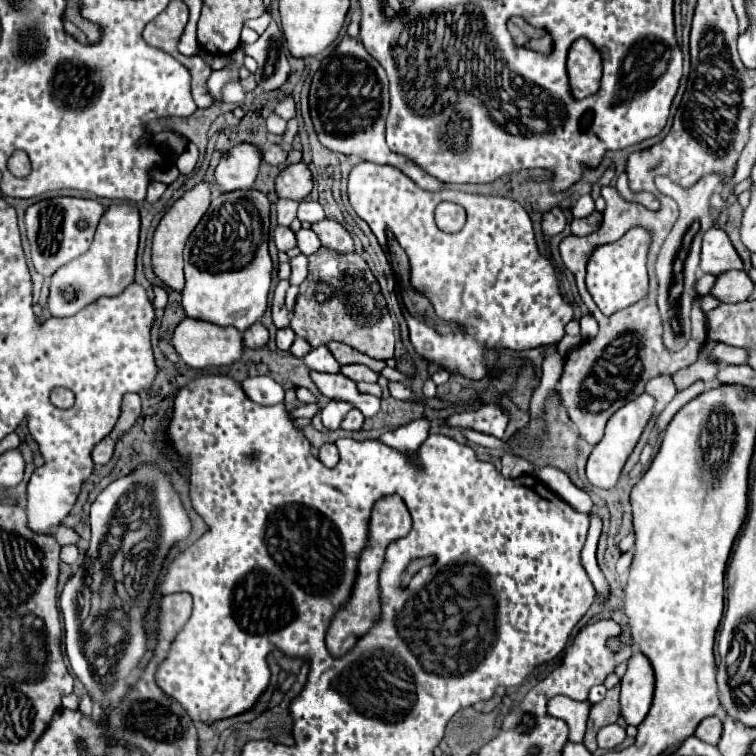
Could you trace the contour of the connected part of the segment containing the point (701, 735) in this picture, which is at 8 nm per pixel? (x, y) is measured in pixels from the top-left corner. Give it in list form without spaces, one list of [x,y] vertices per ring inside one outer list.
[[[716,715],[704,719],[704,721],[698,725],[698,729],[696,729],[694,735],[696,735],[698,739],[710,743],[710,745],[718,745],[718,741],[720,741],[720,737],[722,737],[722,719],[716,717]]]

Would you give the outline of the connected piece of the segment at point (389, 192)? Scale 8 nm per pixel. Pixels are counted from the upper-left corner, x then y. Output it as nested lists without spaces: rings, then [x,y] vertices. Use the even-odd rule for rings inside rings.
[[[366,161],[354,165],[350,171],[348,199],[358,217],[360,205],[368,205],[366,207],[368,213],[362,215],[380,217],[382,223],[392,229],[396,241],[410,259],[410,285],[430,299],[432,307],[436,309],[436,315],[440,315],[448,323],[456,323],[458,327],[462,327],[460,331],[450,335],[438,335],[436,331],[426,331],[426,335],[410,335],[414,351],[428,363],[436,363],[456,377],[482,379],[494,369],[496,349],[526,351],[540,345],[558,343],[564,337],[564,327],[574,317],[572,305],[564,303],[552,263],[538,253],[532,221],[524,207],[514,199],[466,195],[456,191],[430,193],[420,189],[398,167],[376,165]],[[440,201],[454,201],[466,207],[468,219],[462,231],[444,233],[438,229],[434,221],[434,209],[438,207]]]

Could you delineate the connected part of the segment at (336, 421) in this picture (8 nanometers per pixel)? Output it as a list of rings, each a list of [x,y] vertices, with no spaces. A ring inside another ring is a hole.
[[[330,401],[324,411],[322,411],[322,423],[326,429],[338,429],[342,419],[346,417],[346,413],[352,409],[350,403],[342,403],[342,401]]]

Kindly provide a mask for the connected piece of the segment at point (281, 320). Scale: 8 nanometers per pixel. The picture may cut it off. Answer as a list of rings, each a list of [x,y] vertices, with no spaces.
[[[286,279],[280,281],[276,291],[274,291],[274,299],[272,299],[272,319],[274,319],[274,325],[278,329],[290,325],[290,317],[288,317],[288,311],[284,307],[284,295],[286,295],[288,287],[290,287],[290,281],[286,281]]]

